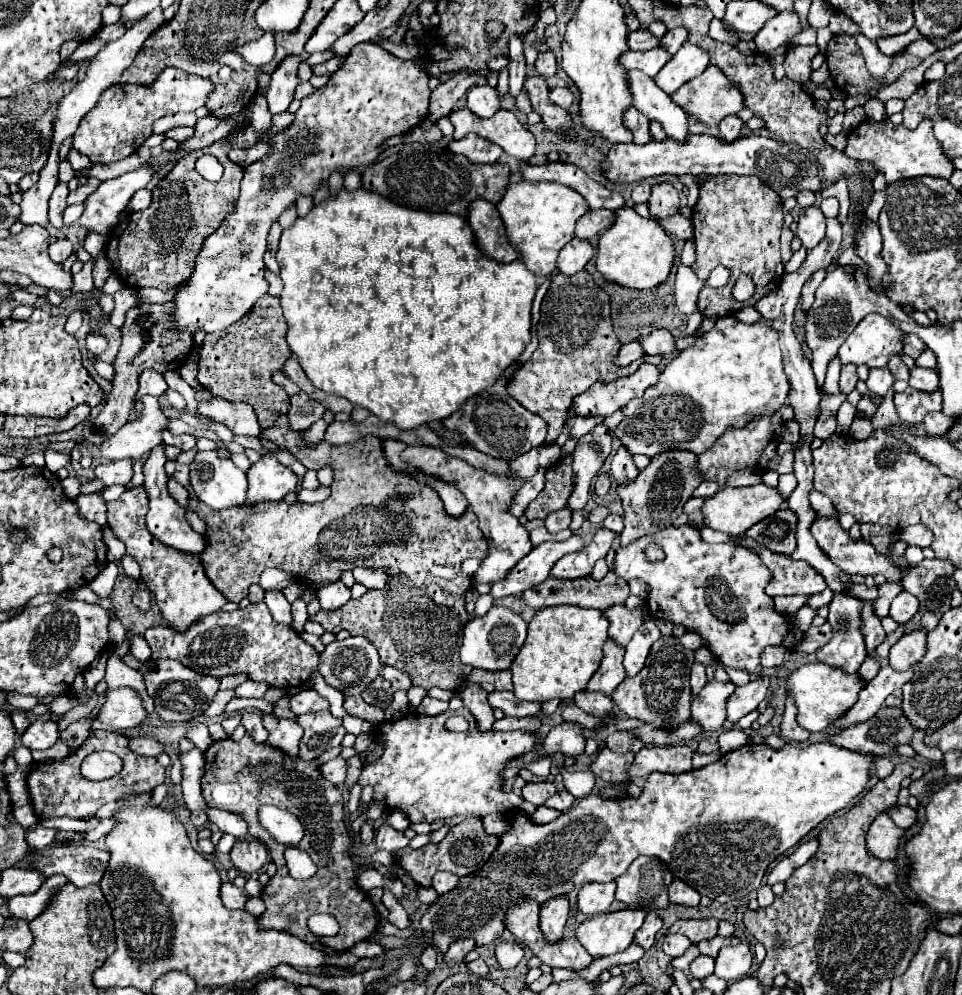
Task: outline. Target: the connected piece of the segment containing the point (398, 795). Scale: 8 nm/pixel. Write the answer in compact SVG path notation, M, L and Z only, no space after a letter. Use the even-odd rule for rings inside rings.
M461 707L459 715L469 721L465 733L455 733L445 727L449 717L457 715L455 711L445 711L435 717L423 715L405 715L395 721L383 721L375 727L379 731L379 741L383 743L383 755L363 765L359 785L373 787L373 801L383 801L387 809L401 811L409 817L411 823L433 823L435 819L453 819L453 817L485 817L497 811L513 811L521 807L523 799L511 793L499 791L503 763L511 757L519 757L531 751L535 737L533 733L521 731L485 731L479 733L473 715Z

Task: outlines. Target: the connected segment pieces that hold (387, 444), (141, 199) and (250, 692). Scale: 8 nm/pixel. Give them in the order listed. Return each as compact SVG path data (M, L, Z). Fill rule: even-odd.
M385 439L383 441L383 451L385 451L385 457L387 461L395 467L395 469L403 469L403 471L413 471L413 467L405 465L401 459L399 459L399 453L405 449L407 445L403 441L397 441L397 439Z
M141 189L139 193L135 193L135 195L131 197L131 201L129 201L127 209L129 209L129 211L139 211L139 209L145 209L145 205L149 205L149 201L151 201L149 191L147 191L147 189Z
M245 681L243 685L239 685L237 689L235 689L235 697L245 697L245 699L261 699L263 695L265 695L265 691L267 691L269 687L267 687L267 683L255 683L255 681Z

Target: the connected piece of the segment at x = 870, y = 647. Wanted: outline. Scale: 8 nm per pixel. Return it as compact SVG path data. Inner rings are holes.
M869 603L863 607L863 615L861 617L863 617L863 635L865 635L867 653L869 653L869 657L873 657L877 645L885 639L885 631L881 627L881 621L873 615L873 609L871 609Z

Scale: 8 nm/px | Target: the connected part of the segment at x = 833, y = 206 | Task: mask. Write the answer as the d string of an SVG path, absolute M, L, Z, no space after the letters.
M827 197L821 201L821 211L825 217L837 217L837 209L839 209L839 201L835 197Z

